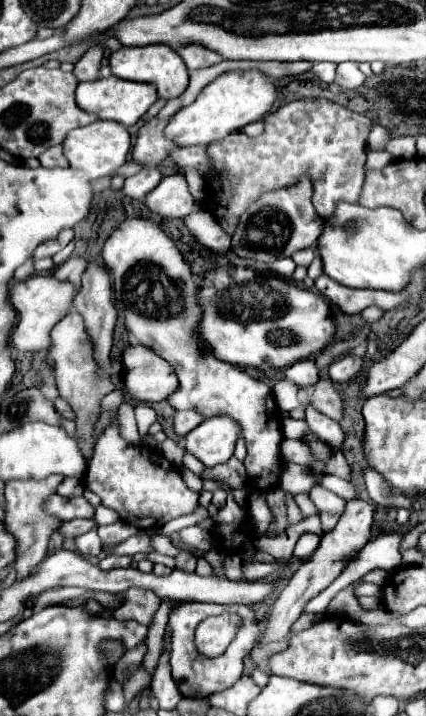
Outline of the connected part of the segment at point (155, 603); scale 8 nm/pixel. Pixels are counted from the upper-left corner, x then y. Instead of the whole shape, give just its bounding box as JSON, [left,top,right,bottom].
[113,587,159,625]

